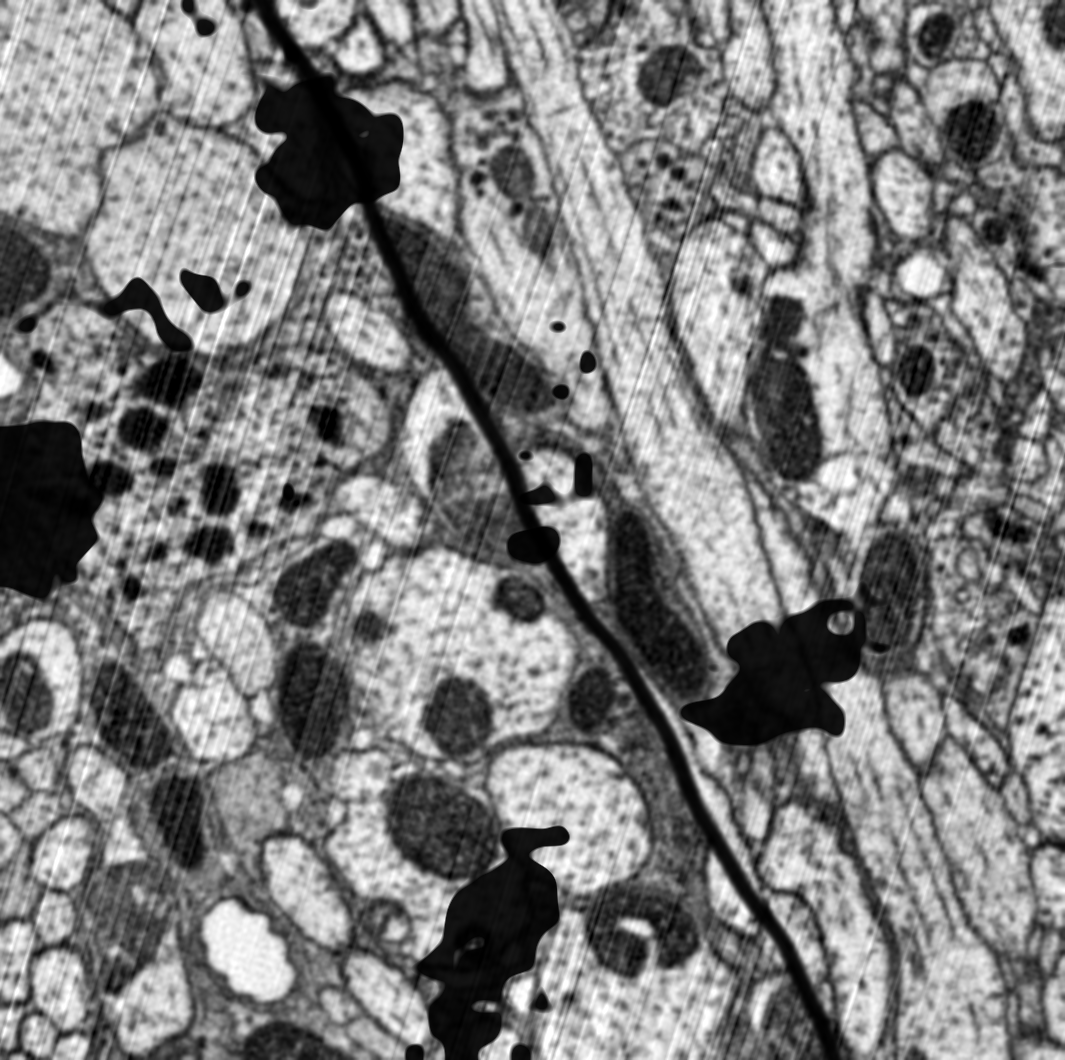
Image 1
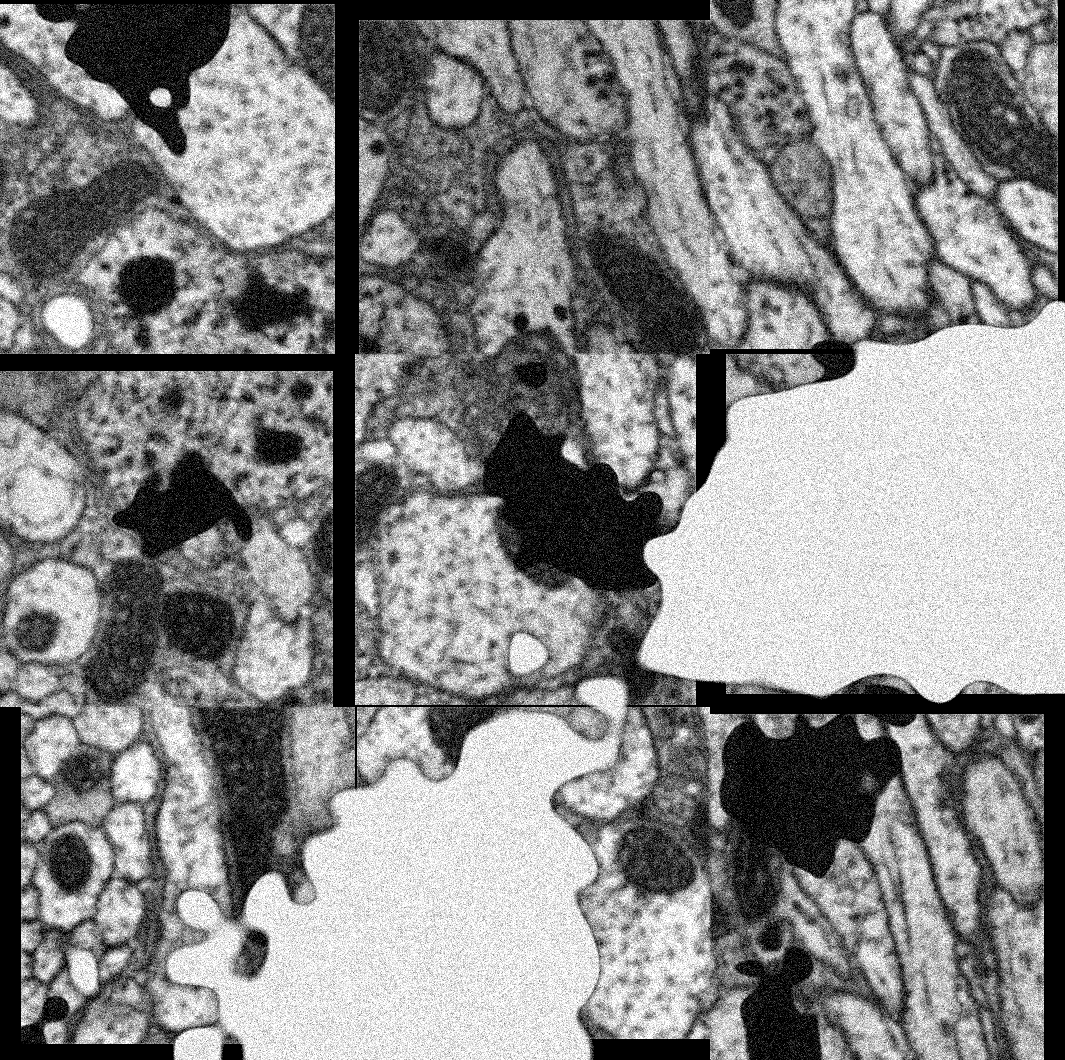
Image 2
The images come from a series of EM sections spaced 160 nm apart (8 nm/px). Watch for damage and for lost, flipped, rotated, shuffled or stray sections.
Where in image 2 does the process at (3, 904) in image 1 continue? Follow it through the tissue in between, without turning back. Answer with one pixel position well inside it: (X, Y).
(84, 794)

